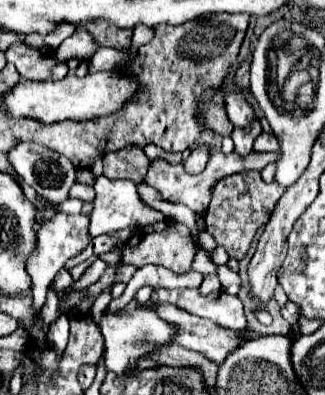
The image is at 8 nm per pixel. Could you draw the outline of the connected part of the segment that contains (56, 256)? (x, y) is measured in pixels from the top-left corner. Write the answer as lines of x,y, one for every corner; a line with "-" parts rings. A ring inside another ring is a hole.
60,213
38,231
38,245
36,245
34,253
32,253
32,257
28,259
28,273
32,275
32,299
34,299
34,309
36,311
44,305
48,285
54,281
56,273
70,259
80,255
88,247
88,243
92,241
92,237
88,233
88,227
90,227
90,217
88,215
82,215
82,213
80,215

